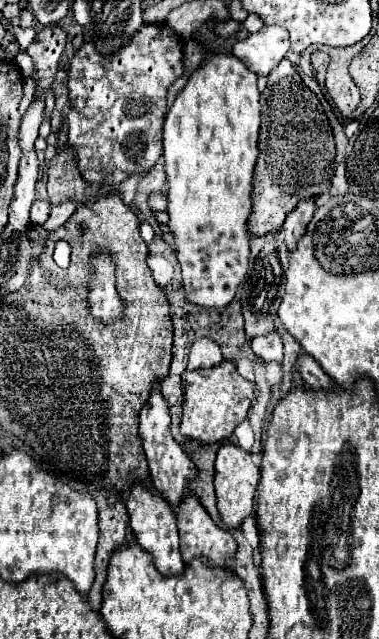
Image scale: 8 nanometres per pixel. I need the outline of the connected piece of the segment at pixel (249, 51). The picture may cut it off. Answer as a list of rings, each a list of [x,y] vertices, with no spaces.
[[[264,27],[262,31],[248,35],[244,41],[238,41],[232,53],[242,59],[256,75],[270,75],[284,59],[288,49],[290,41],[284,29]]]

